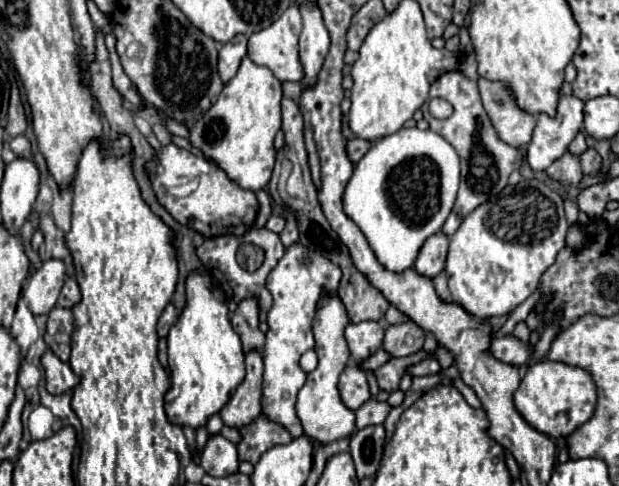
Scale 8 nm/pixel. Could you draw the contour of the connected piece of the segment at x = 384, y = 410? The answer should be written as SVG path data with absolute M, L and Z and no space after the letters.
M369 399L367 403L363 403L355 411L355 415L357 415L357 429L363 429L367 425L381 425L389 411L391 411L391 407L387 403L379 403L375 399Z

